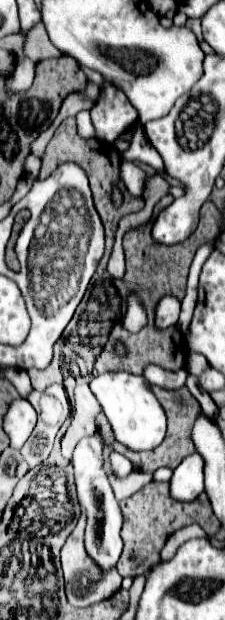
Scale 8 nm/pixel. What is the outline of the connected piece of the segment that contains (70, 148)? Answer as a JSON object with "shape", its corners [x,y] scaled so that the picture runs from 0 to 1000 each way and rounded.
{"shape":[[[302,190],[284,194],[249,216],[231,219],[231,226],[213,229],[213,239],[196,242],[196,252],[187,252],[187,268],[178,268],[178,281],[169,287],[196,290],[213,281],[231,281],[249,274],[258,265],[284,265],[284,261],[338,261],[356,265],[373,274],[382,274],[382,284],[400,290],[400,306],[409,306],[409,319],[418,319],[418,332],[453,352],[453,361],[471,368],[471,400],[489,403],[498,400],[498,390],[507,390],[507,374],[516,374],[516,365],[533,358],[542,348],[578,345],[578,342],[604,342],[613,339],[613,319],[587,319],[578,316],[578,326],[542,326],[533,335],[507,332],[498,326],[498,300],[524,300],[542,310],[560,306],[542,297],[533,297],[533,287],[524,287],[524,265],[533,265],[533,248],[507,235],[480,235],[480,232],[453,232],[453,229],[427,229],[427,226],[373,226],[356,223],[347,216],[347,206],[338,206],[338,190]]]}

